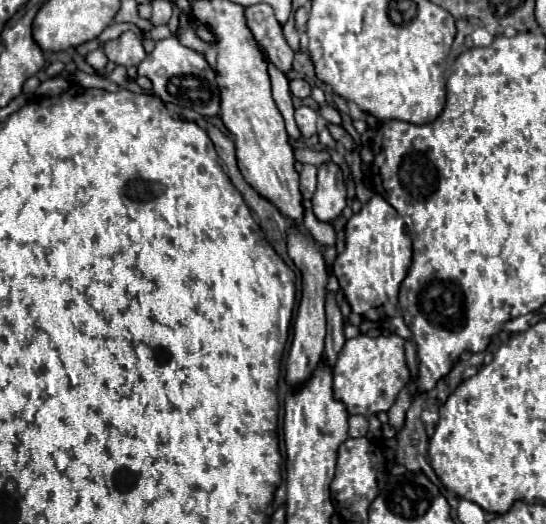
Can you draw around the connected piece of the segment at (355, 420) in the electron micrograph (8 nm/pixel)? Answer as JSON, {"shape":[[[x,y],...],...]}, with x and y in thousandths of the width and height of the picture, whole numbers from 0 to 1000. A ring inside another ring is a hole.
{"shape":[[[639,794],[639,832],[658,836],[668,832],[676,821],[676,805],[668,794]]]}

